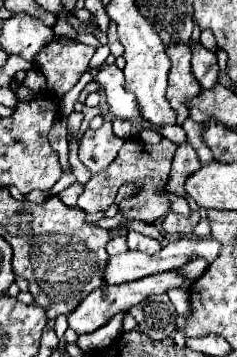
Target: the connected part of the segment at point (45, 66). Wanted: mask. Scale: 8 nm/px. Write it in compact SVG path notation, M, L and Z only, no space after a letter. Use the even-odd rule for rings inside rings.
M54 38L40 50L34 60L34 68L46 76L48 90L56 96L64 96L80 76L88 70L94 48L70 38Z

